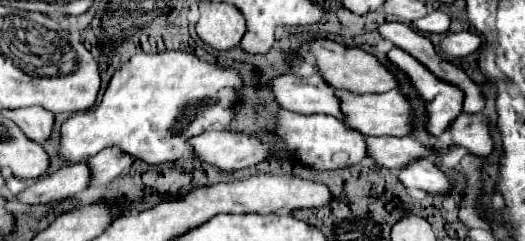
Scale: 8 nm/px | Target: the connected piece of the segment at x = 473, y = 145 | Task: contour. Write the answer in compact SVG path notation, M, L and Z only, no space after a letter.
M462 112L456 122L452 122L450 132L456 146L464 146L476 156L488 156L494 150L490 120L484 114Z

